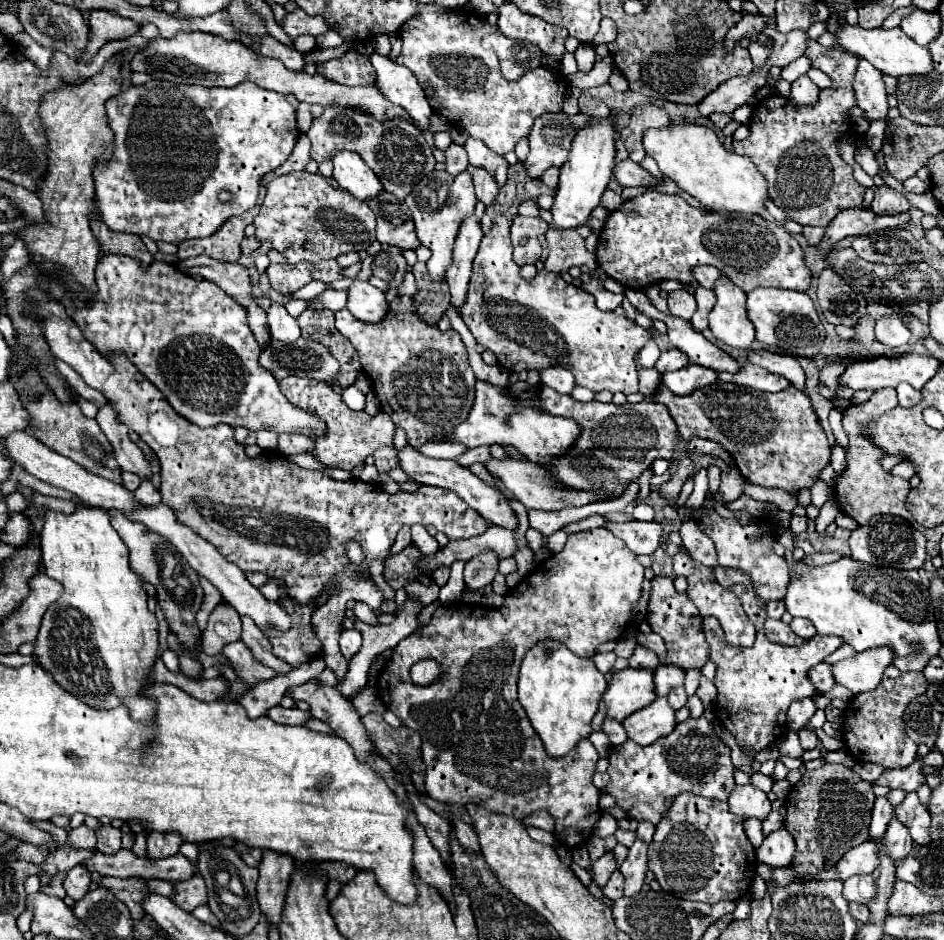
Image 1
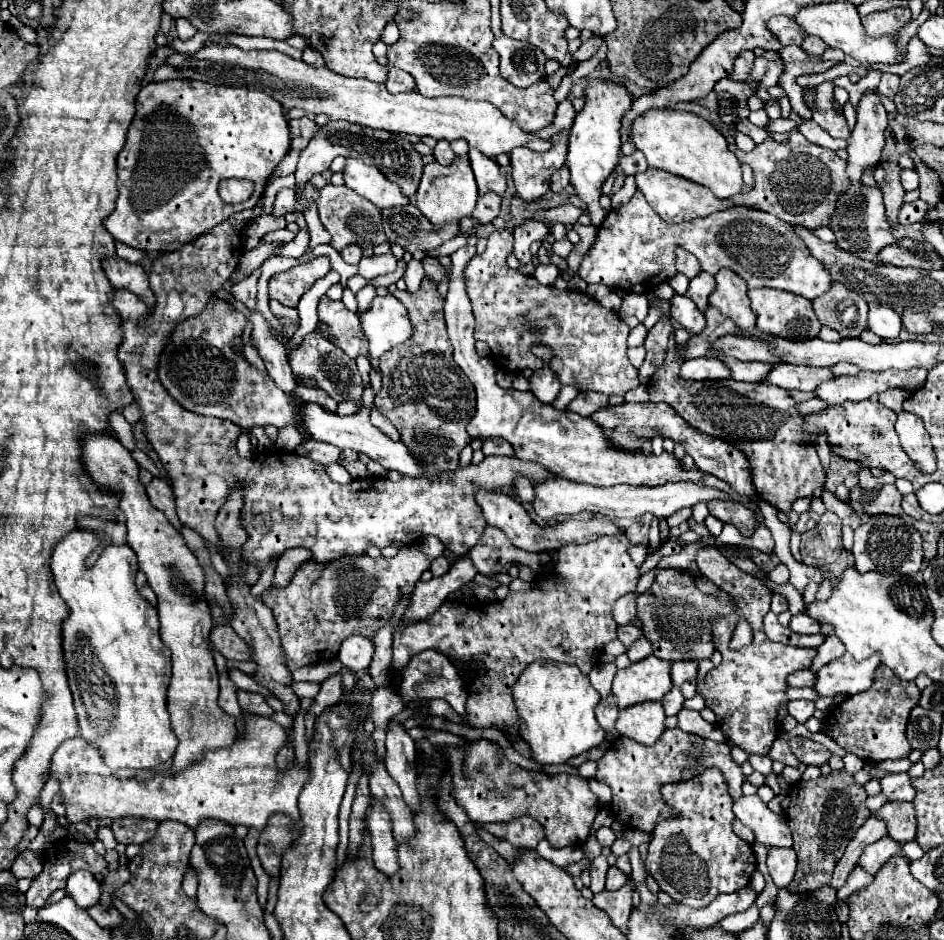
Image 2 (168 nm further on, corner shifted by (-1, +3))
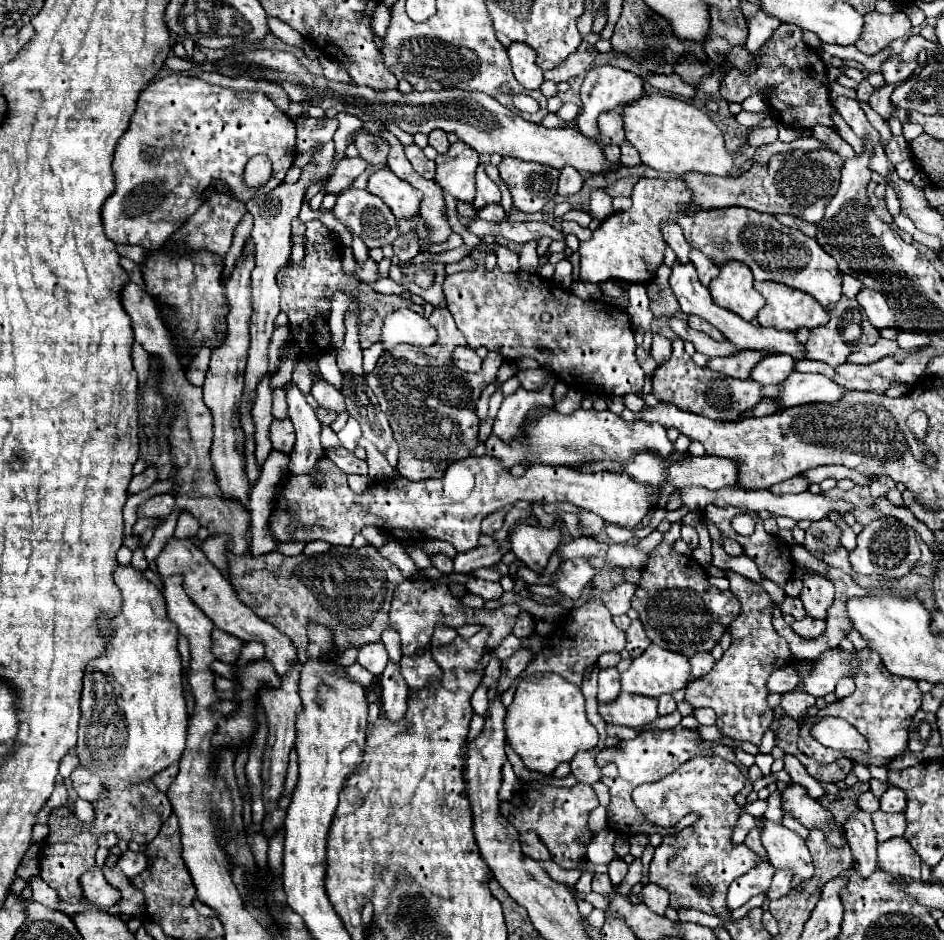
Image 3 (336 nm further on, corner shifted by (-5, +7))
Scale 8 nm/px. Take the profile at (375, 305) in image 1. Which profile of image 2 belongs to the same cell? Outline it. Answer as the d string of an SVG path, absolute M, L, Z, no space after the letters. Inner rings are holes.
M391 293L383 297L375 297L371 307L365 311L357 311L363 331L369 339L369 351L371 351L371 387L377 393L381 389L381 377L377 373L377 359L391 347L405 343L411 333L411 321L407 317L407 309L403 303L393 297Z

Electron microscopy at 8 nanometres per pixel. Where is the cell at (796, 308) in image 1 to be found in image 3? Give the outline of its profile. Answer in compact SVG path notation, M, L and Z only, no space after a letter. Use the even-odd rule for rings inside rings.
M755 281L755 289L767 301L765 307L757 313L757 321L761 327L797 331L801 327L815 329L829 321L827 311L803 291L775 281Z

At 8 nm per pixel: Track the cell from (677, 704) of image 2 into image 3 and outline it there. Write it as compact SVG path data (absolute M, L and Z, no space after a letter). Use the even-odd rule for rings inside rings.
M667 693L667 695L661 695L659 697L659 715L669 715L669 713L673 713L677 709L677 703L673 701L673 697Z

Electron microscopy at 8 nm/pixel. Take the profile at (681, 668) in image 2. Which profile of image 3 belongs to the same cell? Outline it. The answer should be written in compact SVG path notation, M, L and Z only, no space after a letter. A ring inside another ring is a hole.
M699 653L695 657L689 659L691 661L691 675L693 677L703 677L711 671L711 667L715 665L715 659L711 657L711 653Z

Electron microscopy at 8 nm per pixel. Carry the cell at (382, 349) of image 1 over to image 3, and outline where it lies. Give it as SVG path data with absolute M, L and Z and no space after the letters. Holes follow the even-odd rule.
M435 309L429 315L429 323L437 327L439 339L431 347L417 347L417 363L397 359L391 351L385 351L377 361L377 367L365 377L365 383L379 399L379 407L387 415L399 445L397 471L409 481L437 479L453 461L473 453L479 427L479 417L475 413L477 399L505 361L503 355L489 353L481 373L463 373L451 363L451 351L457 345L467 345L467 341L457 329L449 309Z

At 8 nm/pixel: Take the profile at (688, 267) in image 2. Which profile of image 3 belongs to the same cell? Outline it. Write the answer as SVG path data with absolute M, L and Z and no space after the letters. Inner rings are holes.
M663 223L661 225L661 233L663 233L663 239L665 243L675 251L677 259L679 261L689 261L689 251L691 251L691 245L685 241L683 233L681 233L681 227L677 223Z

